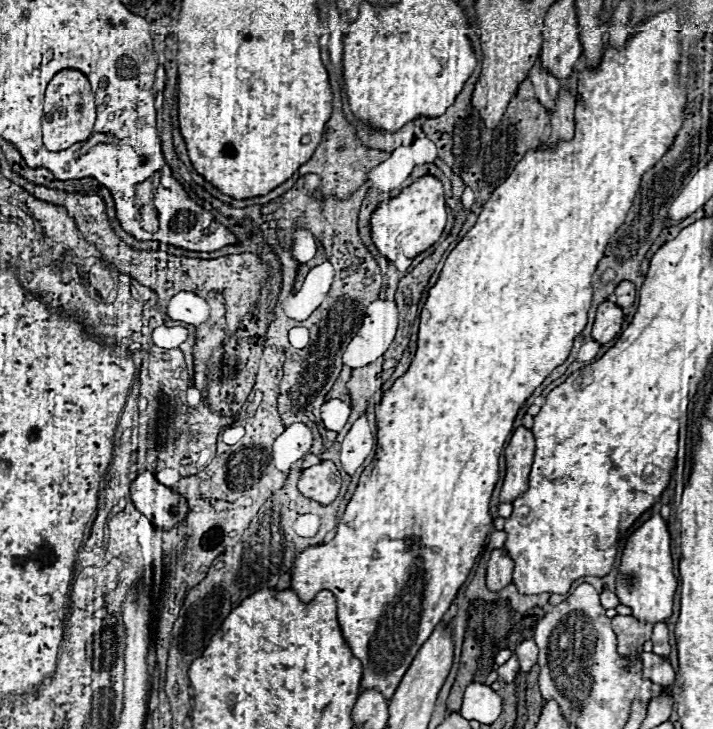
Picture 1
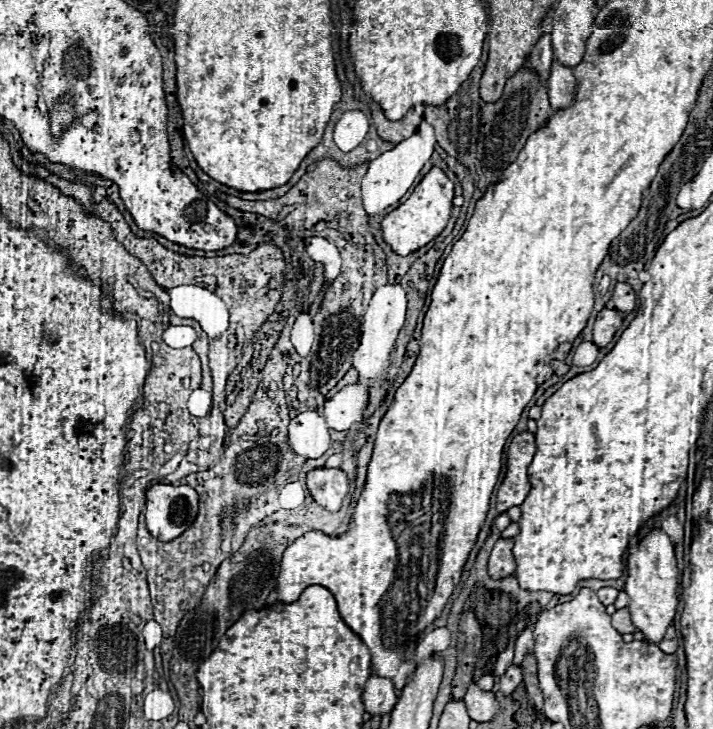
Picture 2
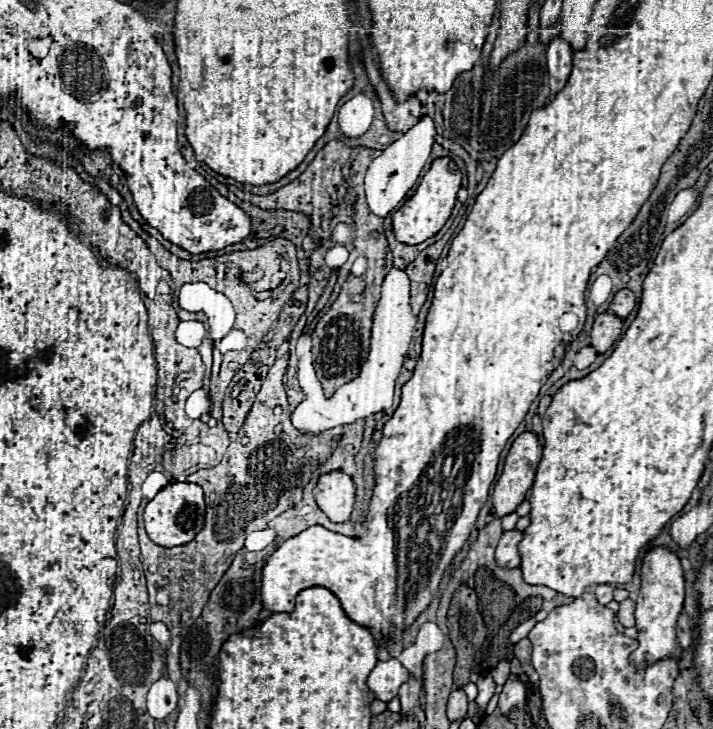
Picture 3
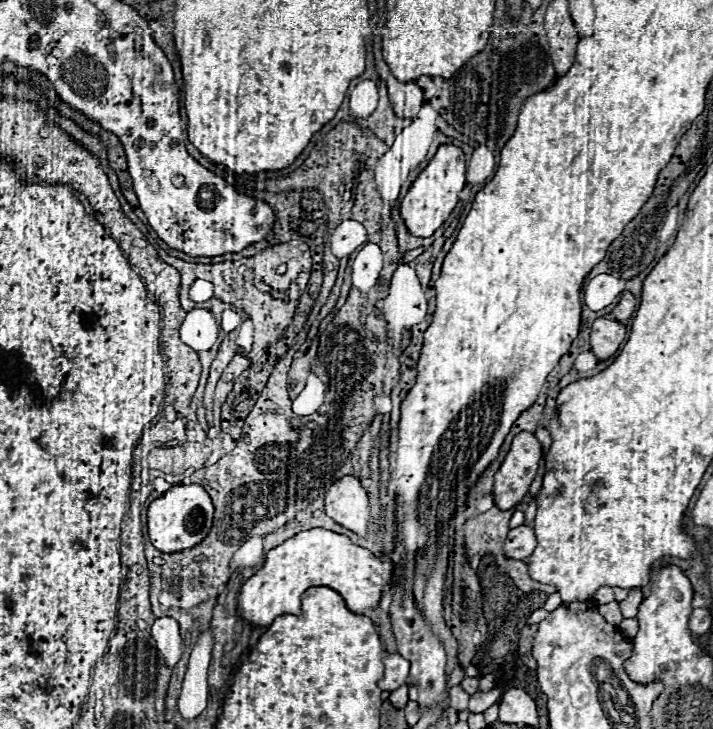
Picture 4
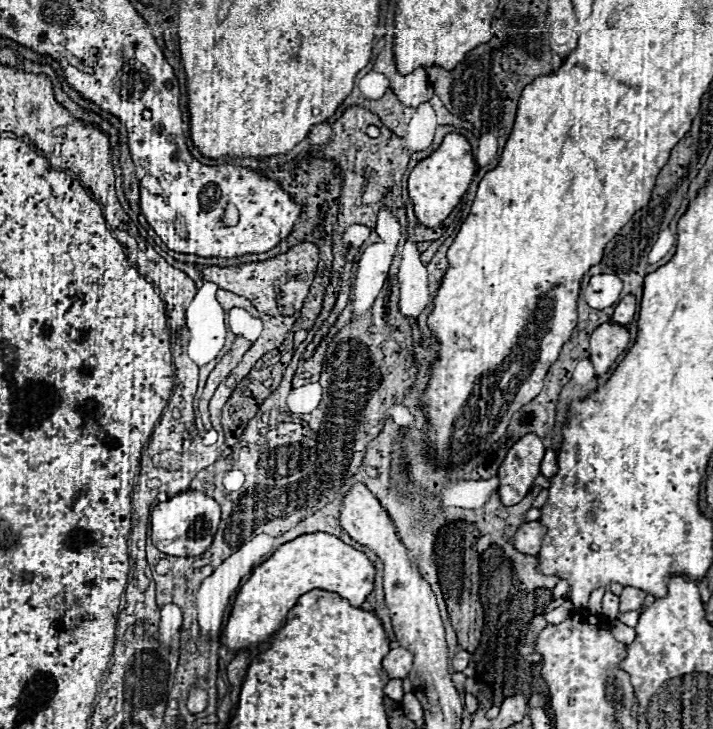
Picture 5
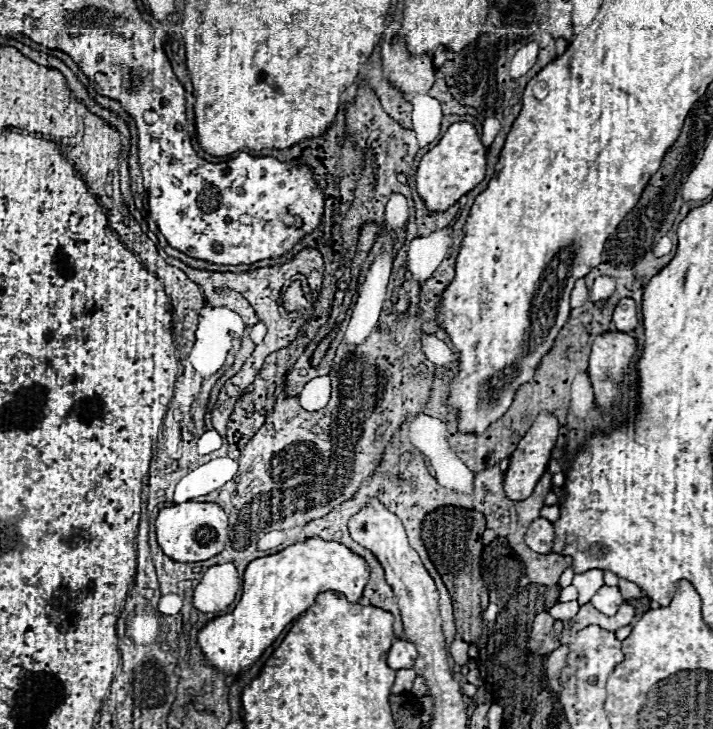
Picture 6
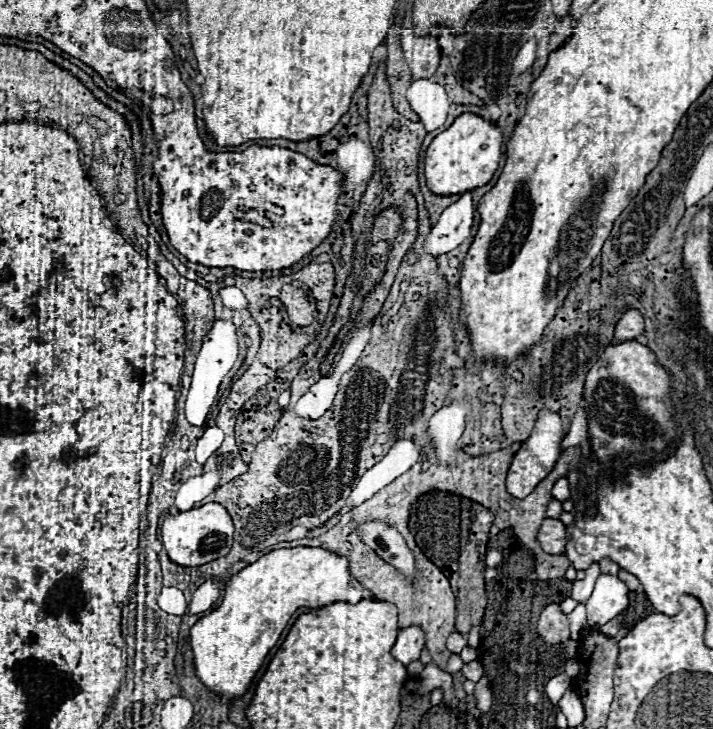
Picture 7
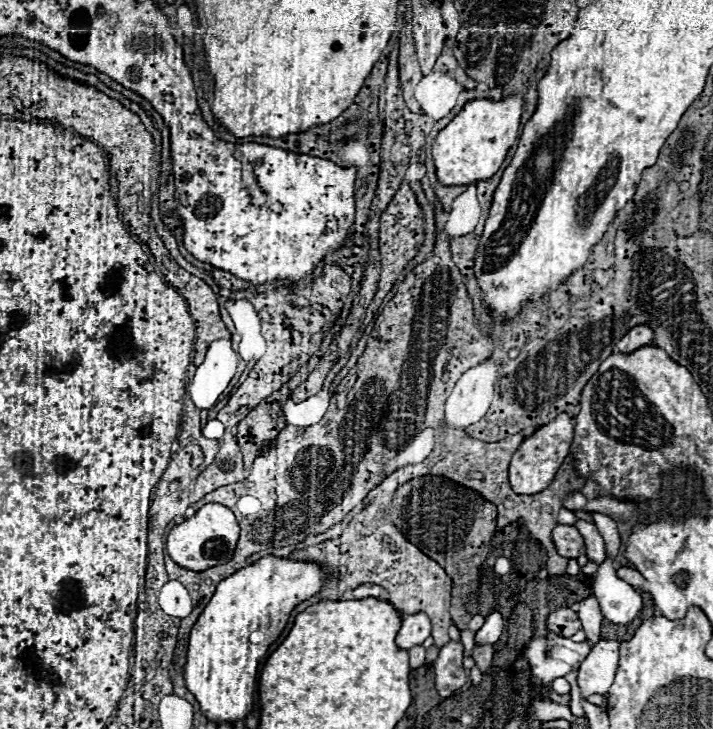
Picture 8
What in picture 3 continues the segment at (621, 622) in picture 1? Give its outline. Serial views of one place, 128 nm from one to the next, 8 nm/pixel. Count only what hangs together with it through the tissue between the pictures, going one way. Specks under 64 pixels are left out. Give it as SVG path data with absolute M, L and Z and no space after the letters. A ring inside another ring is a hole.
M628 598L620 604L620 610L618 610L618 620L624 624L624 626L634 626L634 600Z

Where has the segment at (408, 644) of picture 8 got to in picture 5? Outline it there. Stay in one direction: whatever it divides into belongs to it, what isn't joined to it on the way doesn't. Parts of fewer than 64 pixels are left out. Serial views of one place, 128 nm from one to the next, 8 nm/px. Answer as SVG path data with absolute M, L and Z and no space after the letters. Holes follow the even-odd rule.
M394 648L384 656L384 670L388 672L390 678L406 678L410 668L412 668L412 652L406 648Z

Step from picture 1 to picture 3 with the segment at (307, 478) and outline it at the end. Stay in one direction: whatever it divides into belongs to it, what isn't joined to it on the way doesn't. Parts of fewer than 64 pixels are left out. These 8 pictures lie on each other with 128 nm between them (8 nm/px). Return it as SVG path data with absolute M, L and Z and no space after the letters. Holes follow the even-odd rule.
M330 472L320 476L314 488L314 496L320 510L332 522L338 522L338 524L350 522L354 502L356 502L356 486L348 474Z

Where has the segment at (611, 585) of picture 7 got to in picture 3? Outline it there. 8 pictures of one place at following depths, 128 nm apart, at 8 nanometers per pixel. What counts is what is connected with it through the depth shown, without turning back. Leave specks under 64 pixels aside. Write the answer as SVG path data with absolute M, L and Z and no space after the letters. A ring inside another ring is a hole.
M600 584L600 586L596 586L596 590L594 590L594 596L596 596L596 600L600 602L600 604L608 604L608 602L612 602L612 586L608 586L608 584Z

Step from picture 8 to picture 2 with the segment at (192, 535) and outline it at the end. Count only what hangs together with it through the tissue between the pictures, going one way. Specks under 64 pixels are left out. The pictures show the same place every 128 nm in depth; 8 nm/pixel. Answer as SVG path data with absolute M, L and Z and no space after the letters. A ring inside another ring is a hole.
M154 484L146 490L146 526L160 542L184 534L198 514L198 494L190 486Z

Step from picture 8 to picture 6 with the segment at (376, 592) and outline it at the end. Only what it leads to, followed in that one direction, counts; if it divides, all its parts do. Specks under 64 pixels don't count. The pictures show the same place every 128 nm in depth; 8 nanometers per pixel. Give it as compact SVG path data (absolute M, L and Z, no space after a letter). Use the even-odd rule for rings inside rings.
M308 538L306 542L292 544L284 548L278 554L262 556L252 560L244 570L244 582L242 582L242 598L234 606L234 610L228 616L216 616L210 622L206 622L198 632L198 646L206 658L206 662L226 676L242 676L250 666L258 662L258 658L264 654L268 646L282 634L286 624L290 624L296 616L300 616L308 606L316 602L316 596L322 592L342 592L350 602L358 602L362 596L364 586L368 584L370 570L366 562L352 554L344 544L340 542L326 542L322 538Z

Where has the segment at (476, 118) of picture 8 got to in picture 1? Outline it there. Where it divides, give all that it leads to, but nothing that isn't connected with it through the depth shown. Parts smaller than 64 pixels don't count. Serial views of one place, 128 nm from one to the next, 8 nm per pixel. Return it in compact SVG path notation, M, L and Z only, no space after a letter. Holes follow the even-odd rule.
M422 176L408 188L404 188L398 196L394 196L388 202L382 202L378 210L372 214L372 240L382 256L386 256L390 262L396 260L398 254L404 254L408 258L418 256L426 248L430 248L434 242L438 242L444 226L448 220L446 212L446 196L442 182L436 176Z

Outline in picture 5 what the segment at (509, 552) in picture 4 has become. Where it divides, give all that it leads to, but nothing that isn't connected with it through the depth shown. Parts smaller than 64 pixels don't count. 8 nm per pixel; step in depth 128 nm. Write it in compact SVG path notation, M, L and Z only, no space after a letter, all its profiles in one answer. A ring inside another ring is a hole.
M538 520L526 522L516 532L514 546L516 546L516 550L520 550L524 554L536 556L540 552L540 546L542 546L542 536L544 536L544 524L540 524Z

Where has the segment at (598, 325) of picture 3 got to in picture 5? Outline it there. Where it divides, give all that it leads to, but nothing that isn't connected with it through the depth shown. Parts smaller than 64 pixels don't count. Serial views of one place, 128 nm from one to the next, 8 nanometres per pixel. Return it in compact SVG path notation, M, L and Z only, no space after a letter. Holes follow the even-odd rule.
M600 324L590 336L590 362L594 364L596 376L604 376L616 358L628 348L630 334L618 324Z

